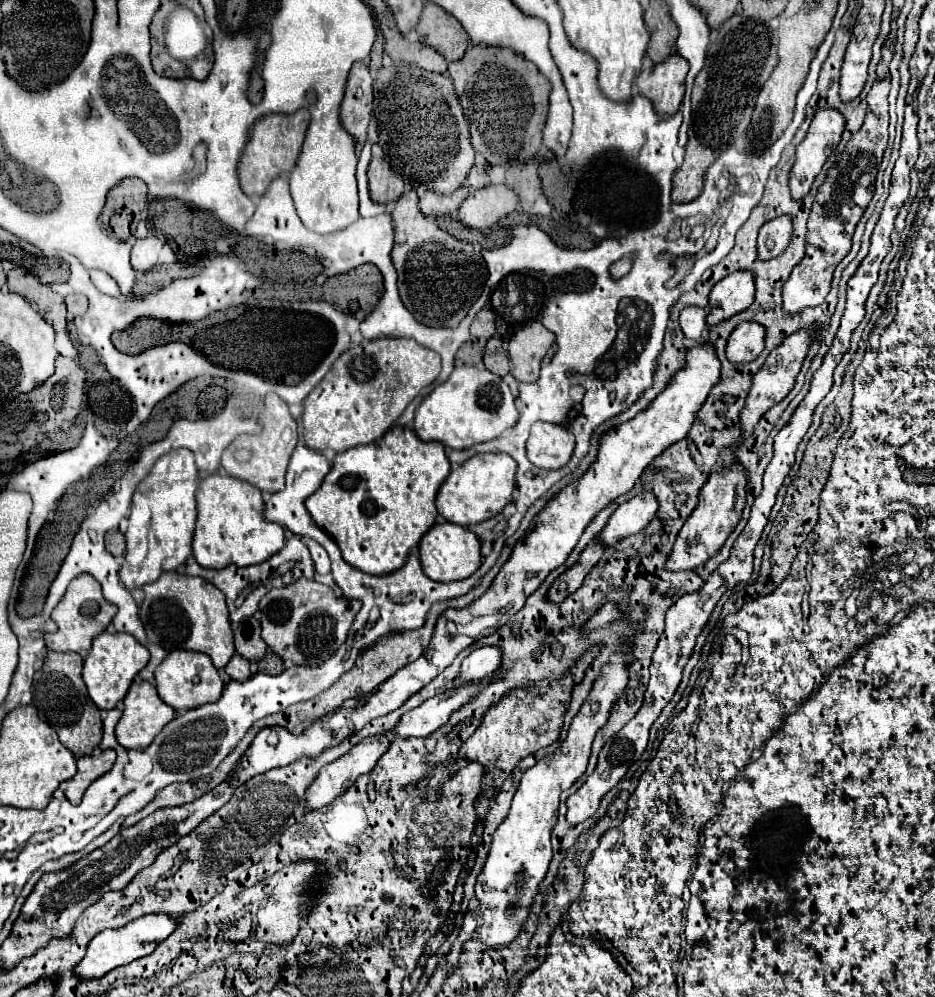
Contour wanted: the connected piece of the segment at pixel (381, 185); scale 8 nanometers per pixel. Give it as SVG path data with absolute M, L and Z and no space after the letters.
M372 158L368 168L368 182L374 202L398 200L406 190L404 180L390 168L384 158Z

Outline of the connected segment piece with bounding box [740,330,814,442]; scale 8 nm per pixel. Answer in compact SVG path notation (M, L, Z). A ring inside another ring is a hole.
M800 330L792 336L788 336L780 346L776 346L770 356L766 358L764 366L754 374L752 378L752 388L748 392L748 398L746 398L746 404L740 412L740 428L742 428L742 434L740 434L740 440L744 442L748 436L752 436L756 424L760 422L760 418L774 406L778 404L794 386L796 382L796 376L800 372L800 366L802 366L802 360L808 352L808 346L812 344L814 340L814 332L812 330Z

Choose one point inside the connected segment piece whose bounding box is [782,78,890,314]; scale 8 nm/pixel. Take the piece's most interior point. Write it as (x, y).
(840, 201)

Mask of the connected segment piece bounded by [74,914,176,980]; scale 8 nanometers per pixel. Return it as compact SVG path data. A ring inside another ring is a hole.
M160 914L160 916L138 918L136 922L130 922L124 928L104 930L90 940L84 958L74 966L74 976L78 980L96 980L96 978L102 978L104 974L108 974L110 970L114 970L118 966L124 966L124 964L130 964L136 958L148 956L148 954L154 952L158 942L162 942L164 938L168 938L174 932L174 928L176 928L176 922L172 918Z

